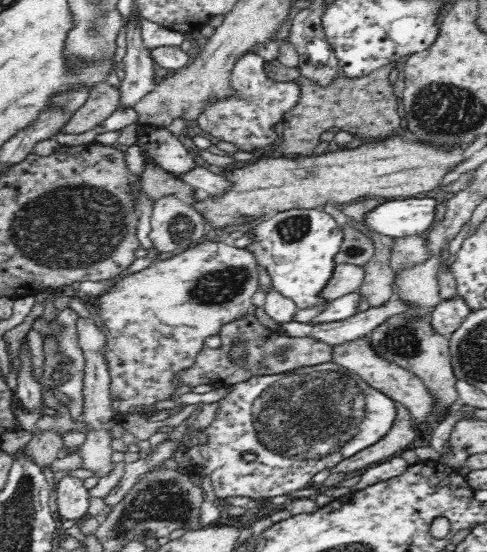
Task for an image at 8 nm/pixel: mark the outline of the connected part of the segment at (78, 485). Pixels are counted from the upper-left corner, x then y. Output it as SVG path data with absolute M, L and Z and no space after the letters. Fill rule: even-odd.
M68 474L58 481L58 513L62 520L80 522L87 516L90 495L84 479Z

